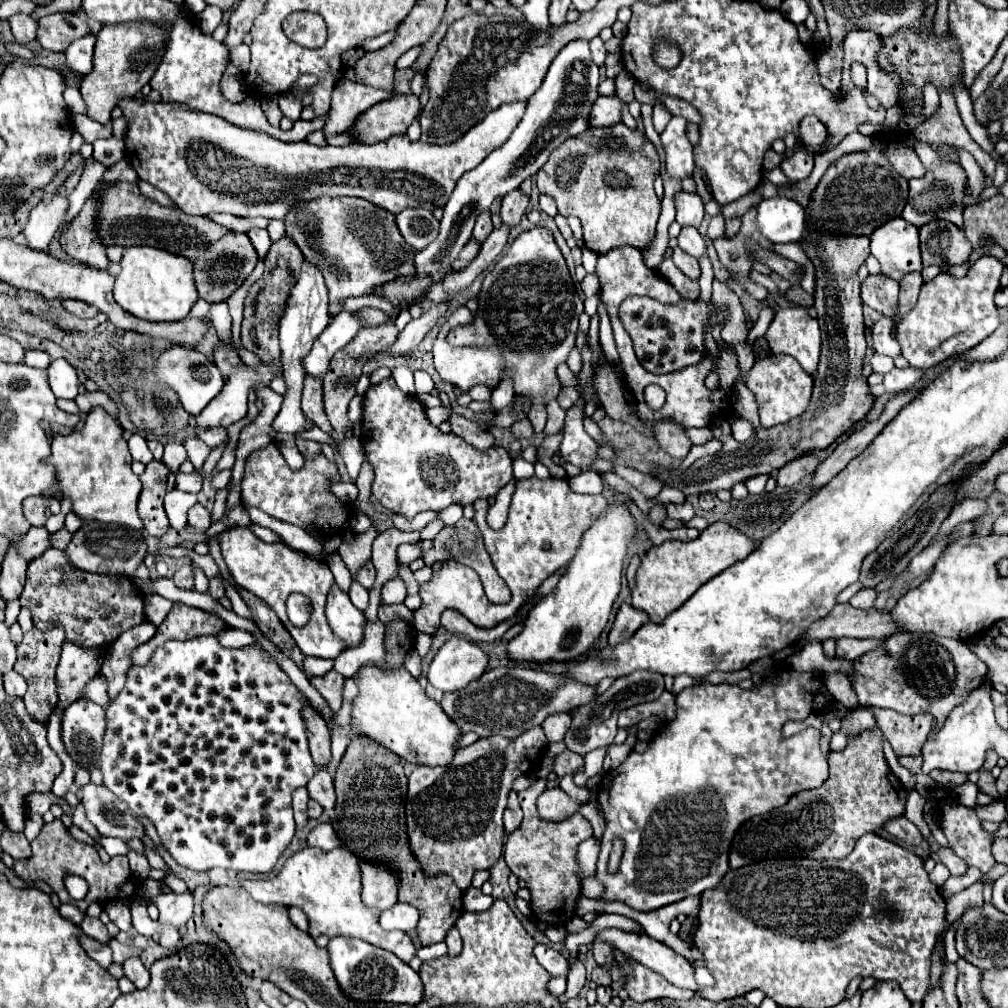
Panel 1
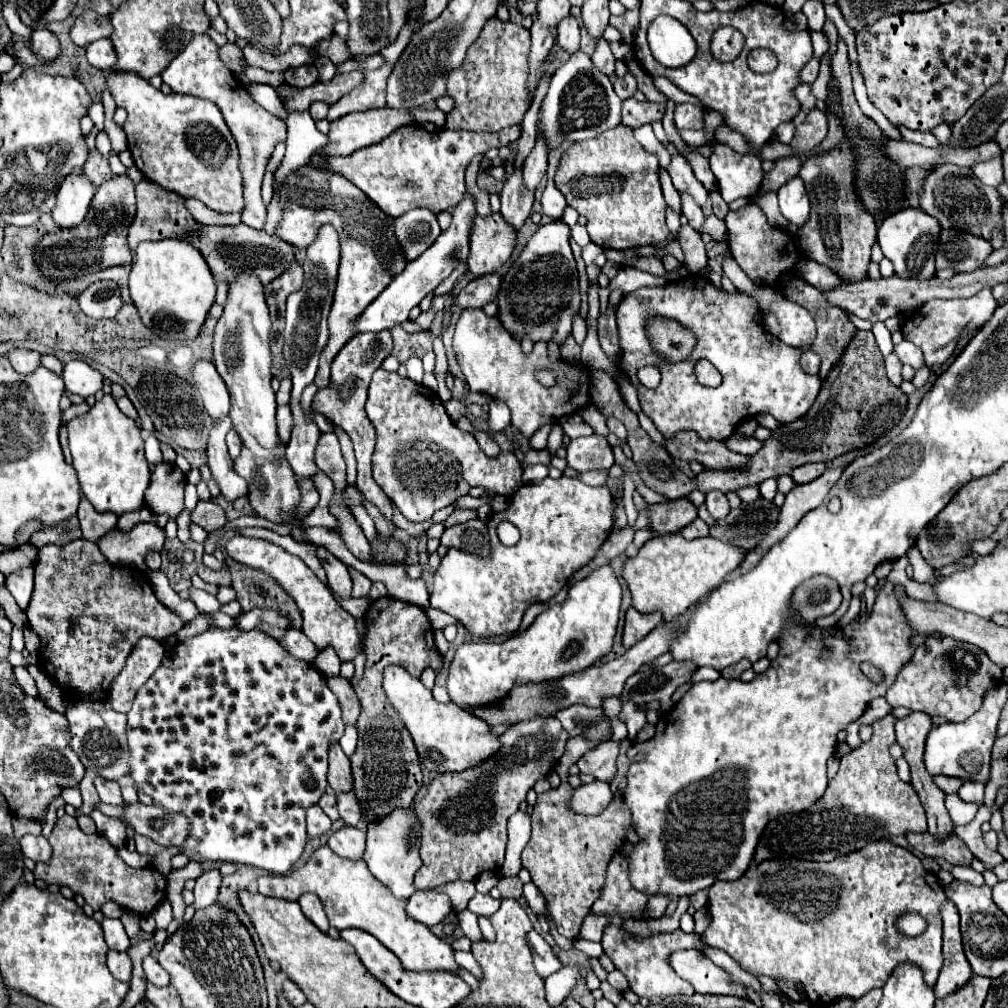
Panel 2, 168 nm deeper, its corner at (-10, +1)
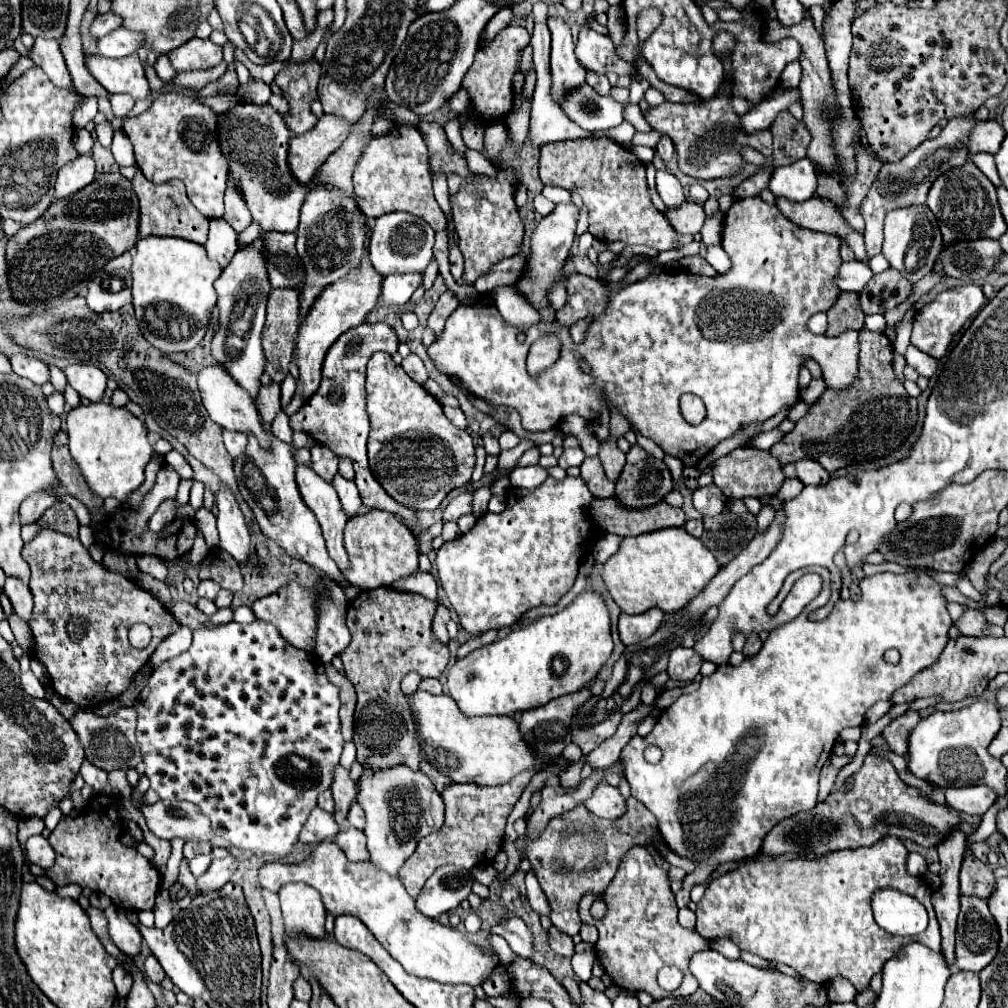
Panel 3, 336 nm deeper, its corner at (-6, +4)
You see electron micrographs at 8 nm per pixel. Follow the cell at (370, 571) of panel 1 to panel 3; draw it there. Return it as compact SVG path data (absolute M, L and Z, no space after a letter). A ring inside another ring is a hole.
M319 444L313 446L311 458L313 458L313 470L315 470L323 480L331 482L333 476L337 474L339 458L337 458L329 448L323 448L323 446L319 446Z

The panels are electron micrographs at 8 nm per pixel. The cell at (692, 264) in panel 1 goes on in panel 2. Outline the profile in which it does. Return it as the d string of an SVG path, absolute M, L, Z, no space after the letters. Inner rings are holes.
M619 125L595 139L573 143L561 155L555 185L565 195L567 205L587 219L587 231L595 245L623 251L631 247L657 245L659 241L671 238L680 242L689 271L697 273L707 265L705 243L689 224L682 225L677 232L667 229L659 171L657 155L639 145L633 137L633 129Z

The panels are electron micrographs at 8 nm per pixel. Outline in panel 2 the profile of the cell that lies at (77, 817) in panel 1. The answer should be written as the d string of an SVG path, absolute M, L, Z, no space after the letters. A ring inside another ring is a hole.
M95 777L95 789L97 789L97 793L99 793L101 803L119 805L119 803L123 801L117 781L107 781L107 779L101 779L101 777Z

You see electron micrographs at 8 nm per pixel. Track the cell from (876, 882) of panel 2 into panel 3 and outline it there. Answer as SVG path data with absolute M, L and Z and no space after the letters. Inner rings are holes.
M885 836L873 846L855 848L855 850L839 850L831 852L825 860L805 860L805 858L761 858L741 862L735 870L715 876L707 882L707 890L703 898L697 902L697 932L707 938L729 938L741 950L753 952L765 960L777 960L791 966L797 974L805 976L811 982L825 984L833 976L845 976L857 990L865 990L873 974L881 972L885 962L893 958L899 948L921 942L931 950L941 950L941 934L939 924L931 906L931 886L919 878L909 876L905 870L907 848L899 838ZM879 888L895 888L909 896L915 896L929 912L929 928L921 932L921 936L893 936L877 926L871 912L871 892Z

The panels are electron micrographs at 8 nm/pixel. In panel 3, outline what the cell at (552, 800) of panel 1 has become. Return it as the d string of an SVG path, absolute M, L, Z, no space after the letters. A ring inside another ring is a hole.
M601 784L593 792L593 796L585 802L585 808L599 818L617 820L625 812L625 798L619 794L617 788L609 784Z

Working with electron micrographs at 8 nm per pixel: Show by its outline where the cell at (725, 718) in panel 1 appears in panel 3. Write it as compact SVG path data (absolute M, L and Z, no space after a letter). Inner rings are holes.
M819 566L801 568L785 580L781 592L769 604L767 612L771 616L777 614L779 604L793 584L807 572L819 574L823 586L819 596L813 598L795 620L771 630L755 656L745 658L739 666L719 666L711 676L701 680L697 690L681 694L661 712L651 734L645 738L635 736L621 752L631 796L641 800L659 818L659 830L671 850L695 860L697 866L741 862L759 852L765 834L779 820L815 808L819 770L825 760L829 760L839 730L861 726L865 712L875 702L889 700L895 688L903 688L903 684L907 684L921 668L931 666L949 640L947 630L953 620L947 612L943 586L935 582L927 570L875 574L891 578L865 576L859 580L859 600L837 600L827 620L811 622L807 620L809 610L815 610L829 600L829 572ZM889 648L899 651L899 664L887 664L883 660L883 652ZM647 746L659 746L663 750L661 762L645 762L643 752Z

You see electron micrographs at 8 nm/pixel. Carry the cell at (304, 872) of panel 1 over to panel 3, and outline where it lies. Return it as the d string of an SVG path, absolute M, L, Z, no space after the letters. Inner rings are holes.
M335 842L317 844L313 854L301 864L263 864L259 868L259 882L271 892L279 892L279 888L289 882L305 882L313 886L321 892L321 900L327 912L333 916L353 914L363 920L369 932L409 974L445 984L479 986L499 966L497 954L483 952L457 928L443 926L437 920L423 916L417 910L415 900L407 894L395 876L387 876L387 872L377 870L371 862L349 862Z

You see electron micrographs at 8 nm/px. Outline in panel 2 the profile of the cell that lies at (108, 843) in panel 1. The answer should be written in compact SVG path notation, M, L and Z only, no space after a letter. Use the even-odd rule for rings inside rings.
M91 811L91 819L95 821L97 825L97 833L107 837L109 843L115 847L115 849L123 849L125 843L127 843L127 835L125 835L125 825L123 821L119 823L119 819L113 819L113 817L107 817L99 811Z

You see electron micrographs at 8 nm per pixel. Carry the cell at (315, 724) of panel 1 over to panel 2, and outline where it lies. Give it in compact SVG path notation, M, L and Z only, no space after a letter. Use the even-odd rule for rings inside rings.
M333 743L329 747L329 775L327 775L327 779L329 779L329 785L333 787L335 793L353 789L349 757L343 753L339 743Z

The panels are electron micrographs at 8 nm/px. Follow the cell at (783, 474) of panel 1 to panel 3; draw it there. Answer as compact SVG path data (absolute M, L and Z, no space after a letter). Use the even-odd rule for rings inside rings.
M799 460L797 462L797 478L807 486L807 484L813 484L813 486L819 486L819 484L827 484L827 480L831 478L829 472L815 460Z

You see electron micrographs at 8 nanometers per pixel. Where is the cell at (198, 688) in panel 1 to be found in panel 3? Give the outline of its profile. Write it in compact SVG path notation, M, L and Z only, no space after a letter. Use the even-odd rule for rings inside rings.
M257 620L253 624L229 622L217 628L203 628L193 632L191 648L167 660L161 668L157 668L149 676L139 700L135 702L135 710L139 714L137 742L141 746L141 754L145 762L143 774L151 780L151 788L155 788L161 798L179 798L197 804L203 810L203 814L211 818L211 826L217 836L227 838L233 844L233 848L251 850L255 854L281 856L293 850L309 812L317 806L317 796L331 786L333 772L335 766L339 764L339 756L345 744L341 736L341 724L339 724L339 688L335 688L335 684L327 680L323 662L313 652L305 652L301 648L287 644L279 636L279 630L263 620Z

